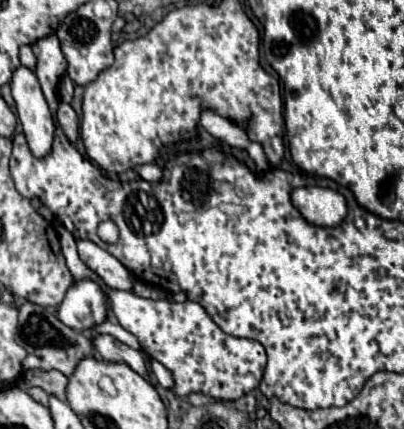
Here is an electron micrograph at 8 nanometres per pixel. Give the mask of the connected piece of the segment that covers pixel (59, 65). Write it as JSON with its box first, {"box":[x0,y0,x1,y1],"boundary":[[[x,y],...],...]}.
{"box":[31,34,67,116],"boundary":[[[51,34],[51,36],[45,36],[45,38],[37,40],[31,48],[33,48],[35,58],[37,58],[35,74],[37,74],[39,82],[41,82],[41,90],[43,90],[43,94],[47,98],[47,104],[51,106],[51,112],[55,116],[57,106],[61,102],[57,86],[59,86],[61,76],[67,70],[67,60],[65,60],[65,56],[61,52],[61,42],[57,40],[55,34]]]}

